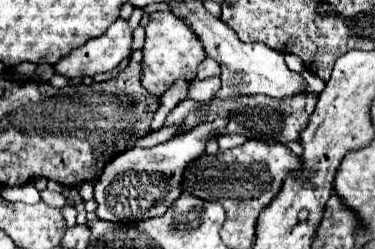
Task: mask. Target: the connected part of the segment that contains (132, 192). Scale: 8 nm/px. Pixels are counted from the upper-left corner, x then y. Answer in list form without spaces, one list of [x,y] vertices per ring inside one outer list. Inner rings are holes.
[[[216,118],[214,122],[200,124],[186,134],[178,134],[172,140],[158,144],[154,148],[134,148],[118,154],[110,164],[104,166],[96,184],[94,184],[94,200],[98,202],[96,216],[108,222],[140,222],[154,216],[162,216],[170,204],[182,194],[182,172],[188,162],[196,160],[204,154],[206,142],[214,140],[214,130],[224,128],[228,124],[226,118]]]

